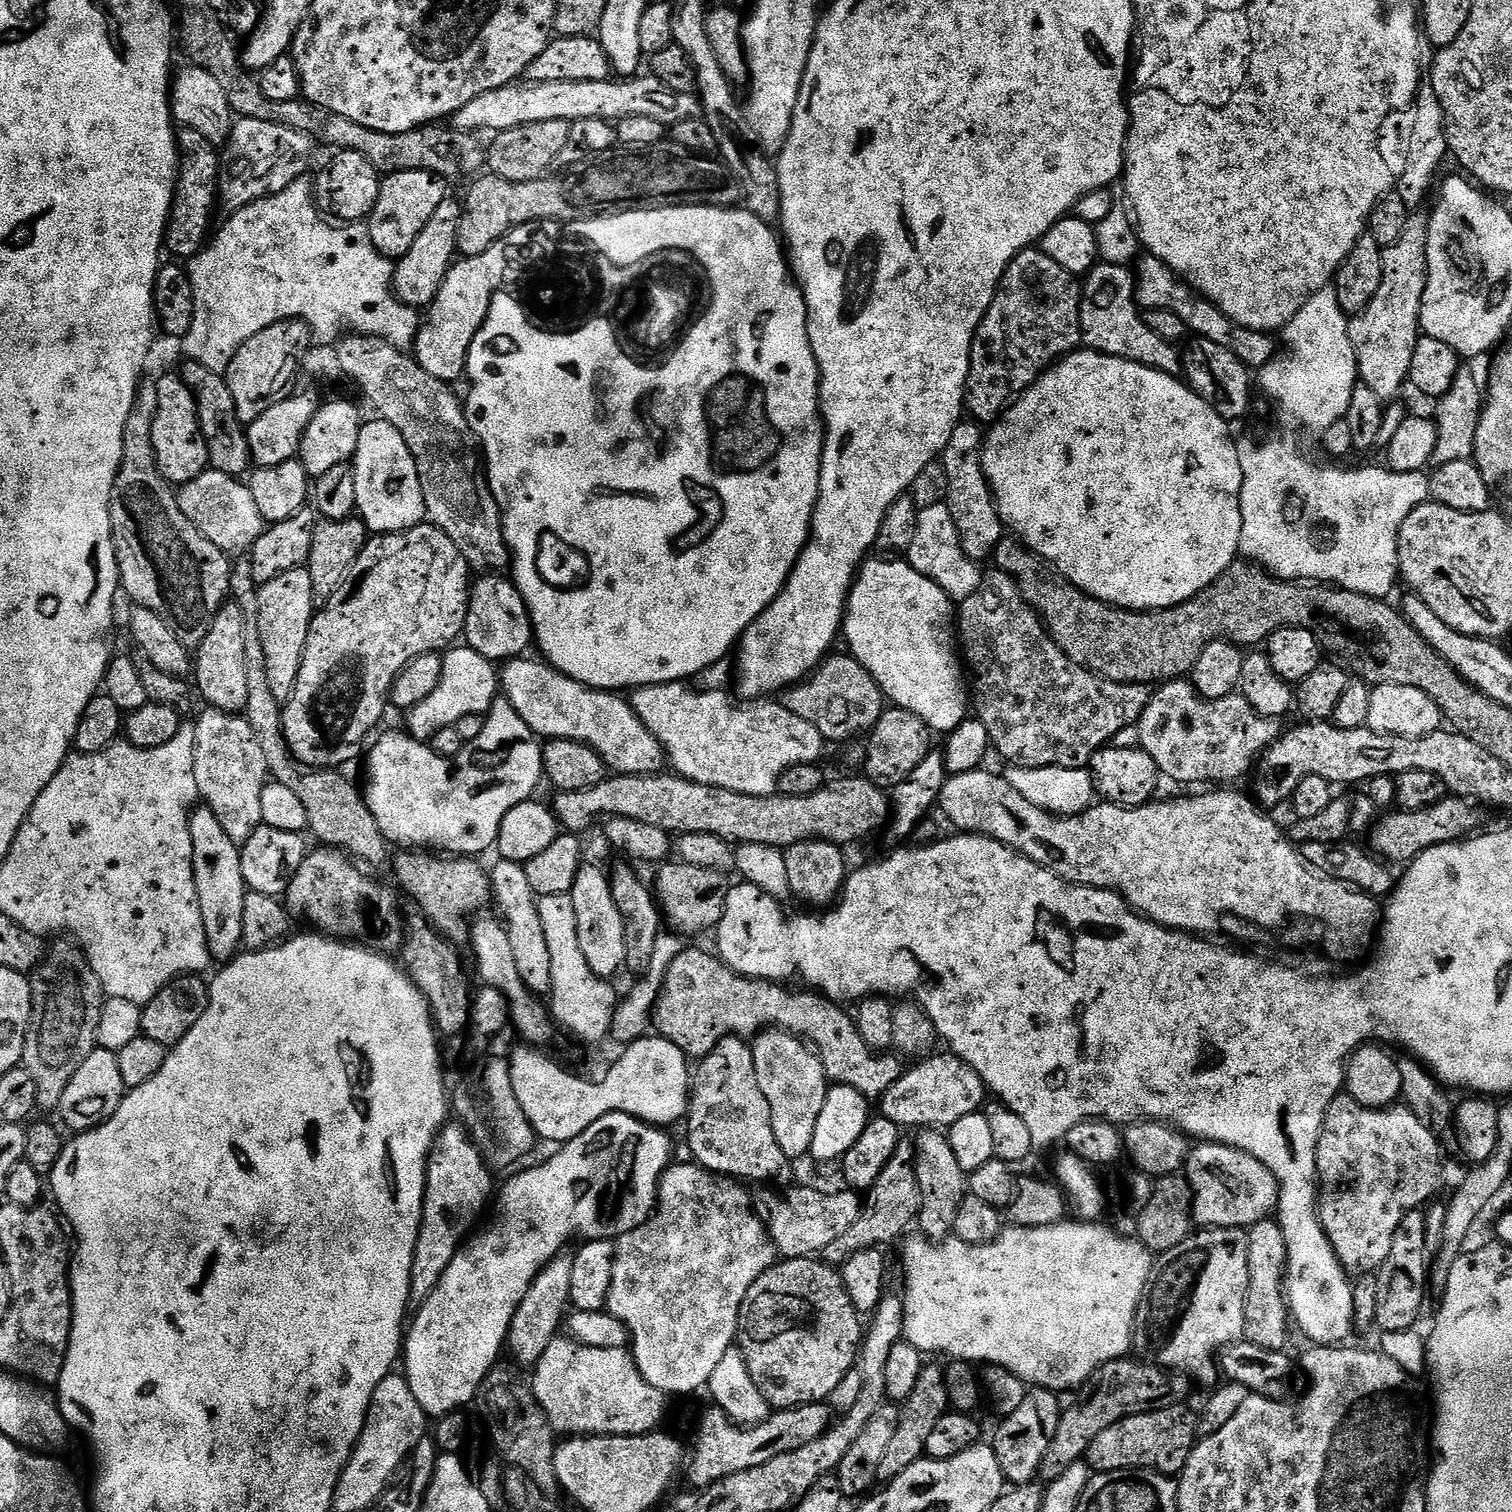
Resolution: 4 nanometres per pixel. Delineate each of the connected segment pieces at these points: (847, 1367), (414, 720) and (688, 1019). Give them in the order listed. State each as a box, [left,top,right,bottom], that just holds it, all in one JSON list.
[[736,1256,862,1410],[406,646,498,742],[654,947,906,1101]]

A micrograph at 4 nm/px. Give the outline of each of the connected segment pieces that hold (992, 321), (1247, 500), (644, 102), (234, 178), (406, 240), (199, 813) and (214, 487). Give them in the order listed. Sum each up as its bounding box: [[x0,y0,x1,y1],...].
[[964,246,1081,426],[1240,287,1429,598],[450,74,701,132],[218,118,314,214],[366,170,446,262],[190,806,249,962],[176,470,266,554]]

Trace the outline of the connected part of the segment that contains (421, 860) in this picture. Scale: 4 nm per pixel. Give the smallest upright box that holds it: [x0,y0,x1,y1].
[396,850,493,942]

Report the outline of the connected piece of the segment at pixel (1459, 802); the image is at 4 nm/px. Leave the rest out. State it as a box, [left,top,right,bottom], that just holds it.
[1371,798,1484,862]

